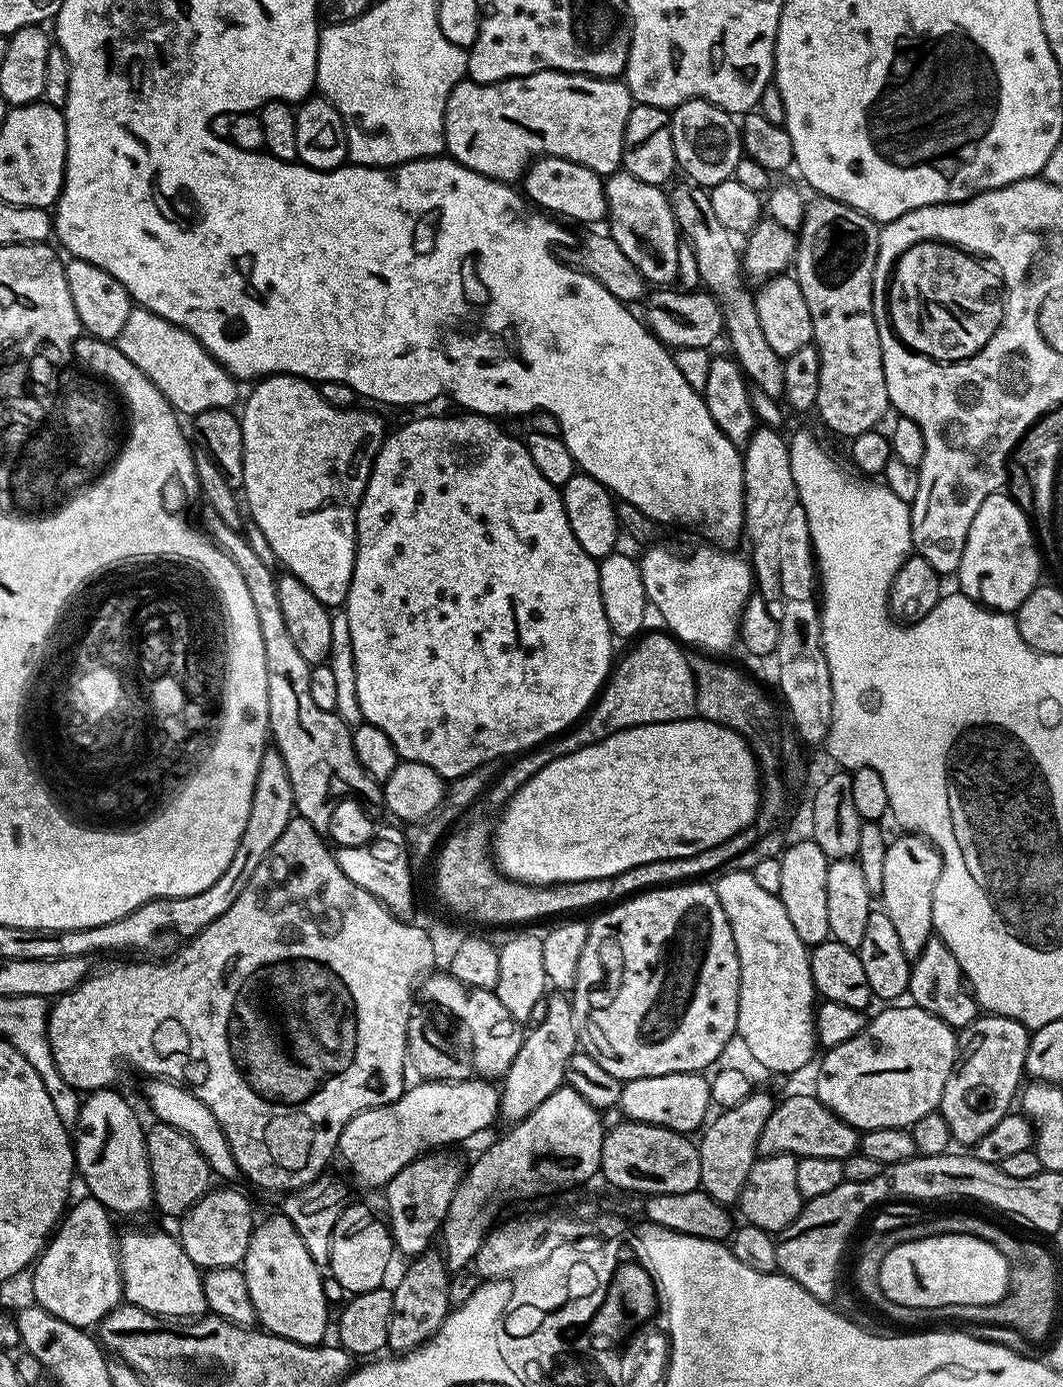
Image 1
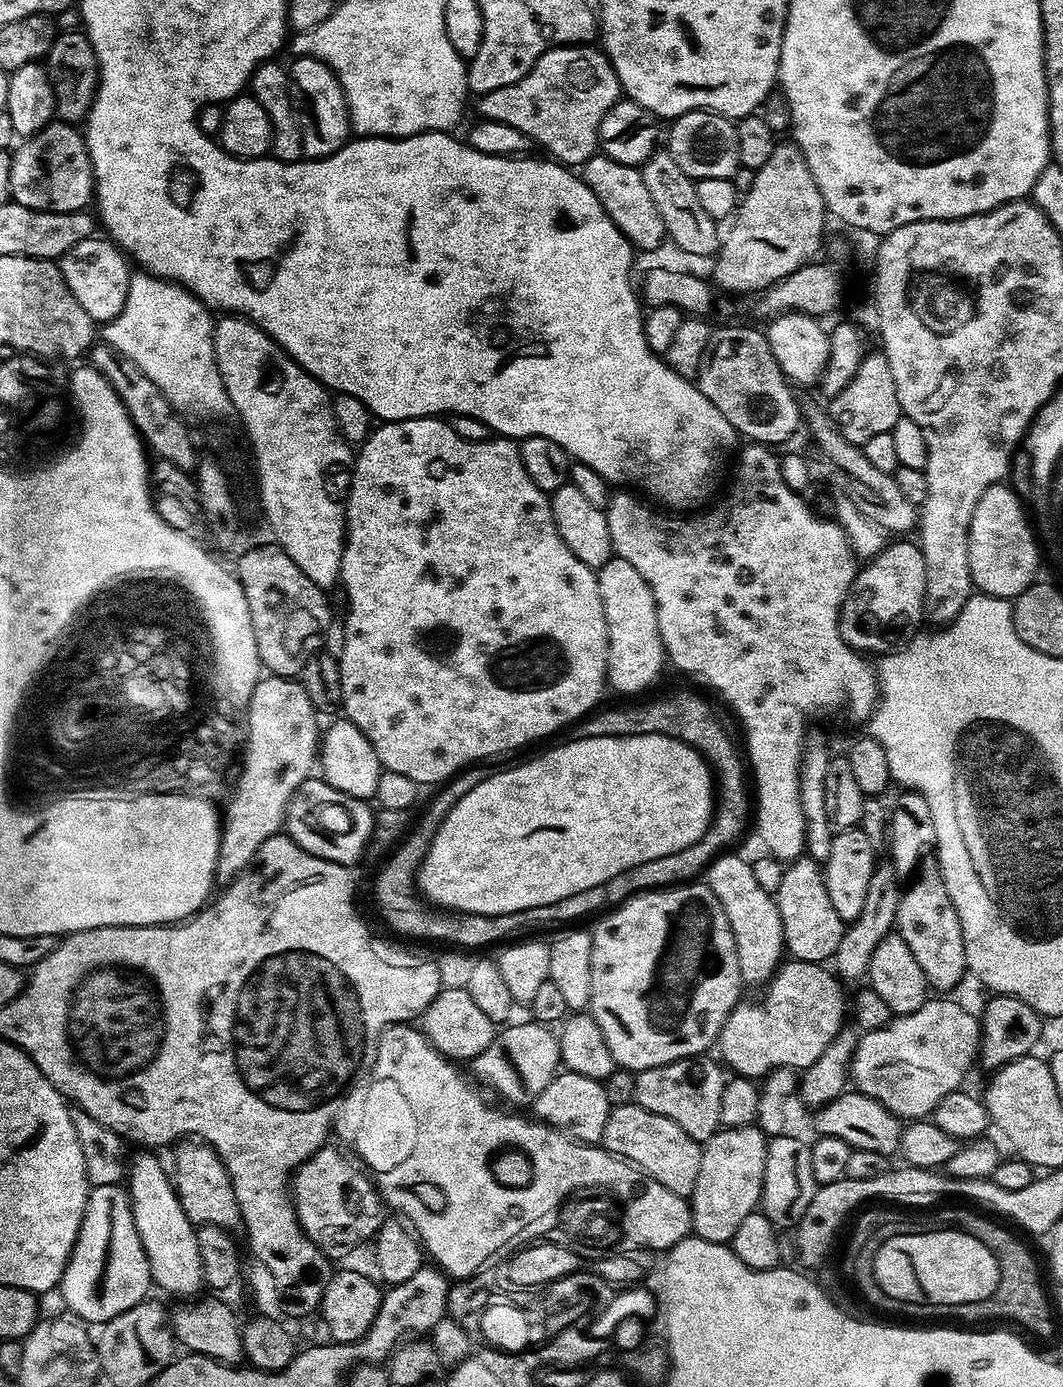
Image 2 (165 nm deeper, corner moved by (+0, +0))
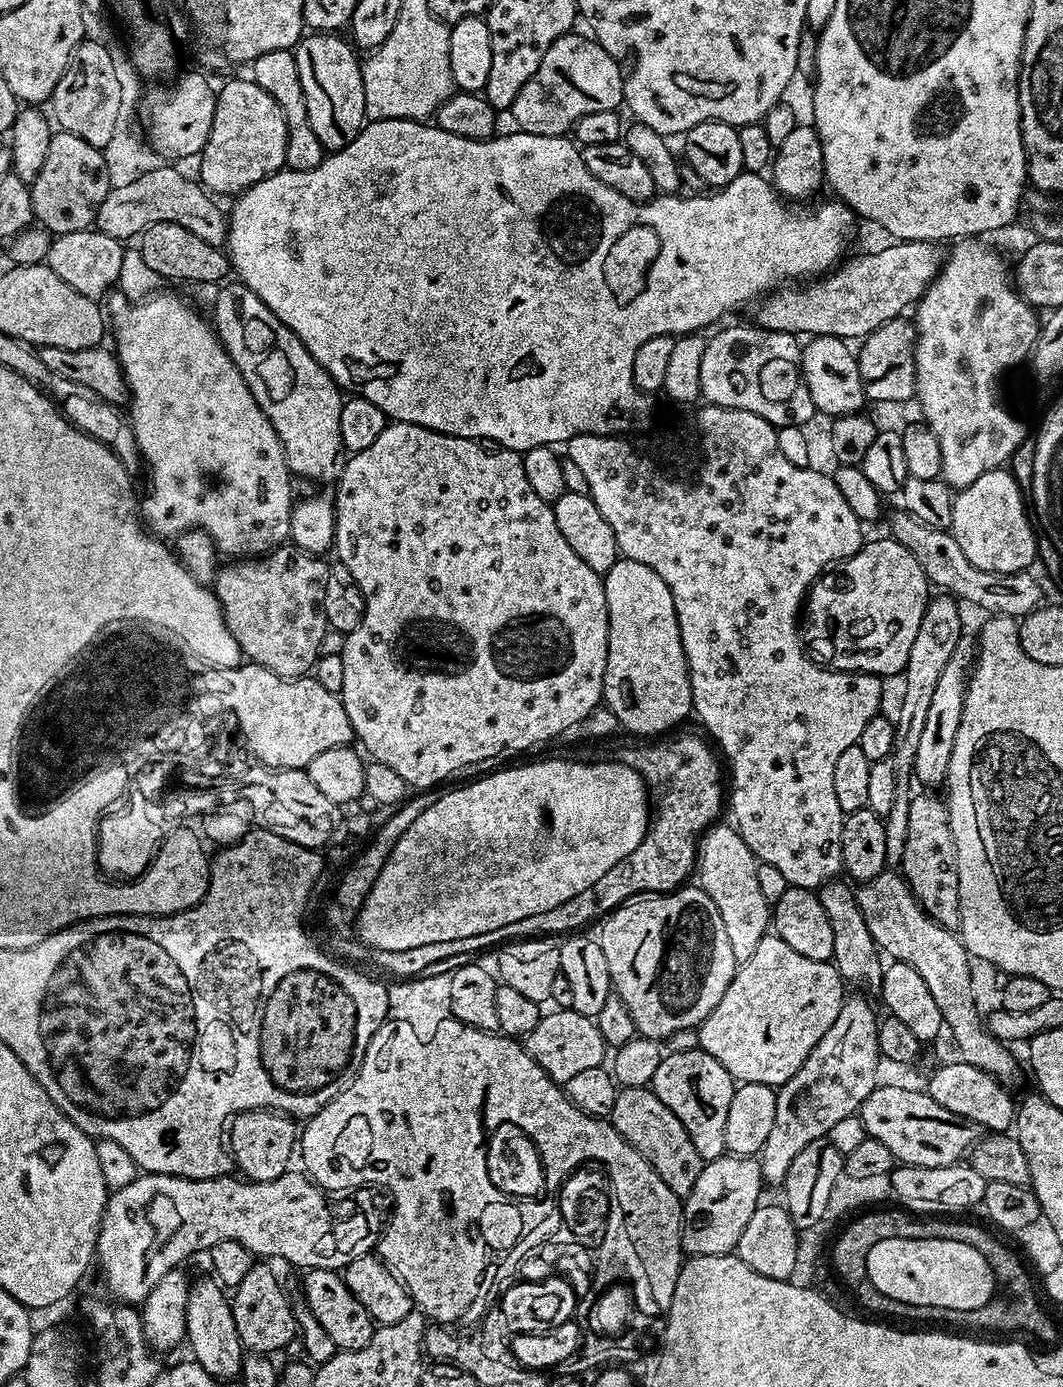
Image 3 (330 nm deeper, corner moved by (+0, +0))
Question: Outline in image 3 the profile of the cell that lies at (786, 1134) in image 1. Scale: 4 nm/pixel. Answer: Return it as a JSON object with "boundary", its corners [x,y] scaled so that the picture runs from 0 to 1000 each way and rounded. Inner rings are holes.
{"boundary":[[[829,781],[811,795],[807,802],[818,819],[826,820],[837,828],[847,839],[860,841],[894,841],[904,839],[924,820],[922,811],[894,803],[890,797],[882,797],[872,787],[861,787],[847,782]]]}

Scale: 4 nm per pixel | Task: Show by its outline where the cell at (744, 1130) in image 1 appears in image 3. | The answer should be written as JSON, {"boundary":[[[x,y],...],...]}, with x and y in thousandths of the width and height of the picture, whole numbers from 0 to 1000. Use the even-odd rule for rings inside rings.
{"boundary":[[[682,832],[665,837],[657,846],[657,852],[653,852],[653,858],[642,865],[641,901],[648,906],[691,903],[694,893],[698,893],[698,887],[702,887],[706,875],[715,870],[715,859],[720,859],[720,857],[714,836]]]}

